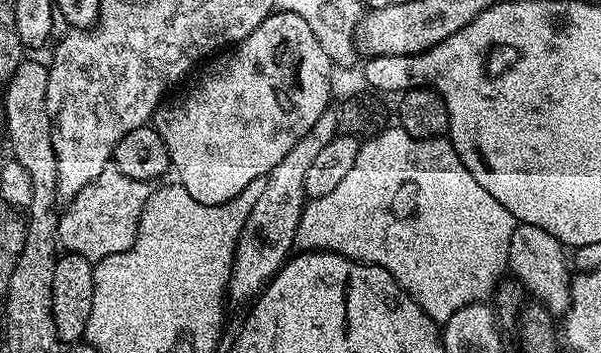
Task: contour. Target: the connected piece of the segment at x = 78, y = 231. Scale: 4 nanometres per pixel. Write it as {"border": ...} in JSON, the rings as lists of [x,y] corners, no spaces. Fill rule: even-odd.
{"border":[[[113,164],[92,184],[80,190],[73,201],[67,203],[58,220],[58,240],[63,251],[79,254],[96,264],[101,258],[119,254],[138,239],[140,216],[150,199],[152,186],[149,182],[137,182]]]}

